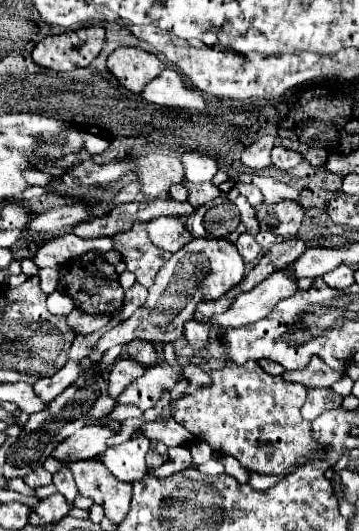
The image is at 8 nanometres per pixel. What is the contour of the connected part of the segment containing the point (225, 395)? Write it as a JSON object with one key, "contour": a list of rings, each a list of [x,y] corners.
{"contour":[[[249,361],[243,365],[227,363],[223,369],[209,371],[211,383],[195,393],[187,393],[175,403],[173,419],[181,423],[199,441],[205,441],[213,451],[233,455],[245,469],[263,475],[285,475],[289,467],[305,463],[309,453],[319,451],[319,443],[311,437],[311,423],[301,417],[307,389],[299,383],[289,383],[283,377],[265,373],[257,363]]]}

